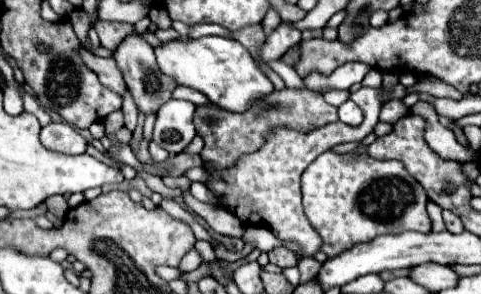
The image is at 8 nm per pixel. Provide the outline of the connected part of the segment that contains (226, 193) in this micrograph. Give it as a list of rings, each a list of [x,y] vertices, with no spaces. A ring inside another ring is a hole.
[[[361,87],[359,91],[351,92],[349,99],[357,103],[365,113],[365,121],[358,127],[340,121],[317,127],[309,133],[299,133],[287,127],[273,127],[267,133],[265,143],[257,151],[241,155],[235,165],[217,169],[209,163],[203,163],[203,169],[207,173],[207,187],[215,195],[217,207],[233,213],[243,225],[261,225],[271,229],[277,239],[285,243],[297,243],[305,257],[315,255],[321,249],[321,235],[313,229],[301,205],[301,173],[317,155],[325,153],[327,149],[339,143],[361,141],[373,131],[379,121],[379,89]]]

